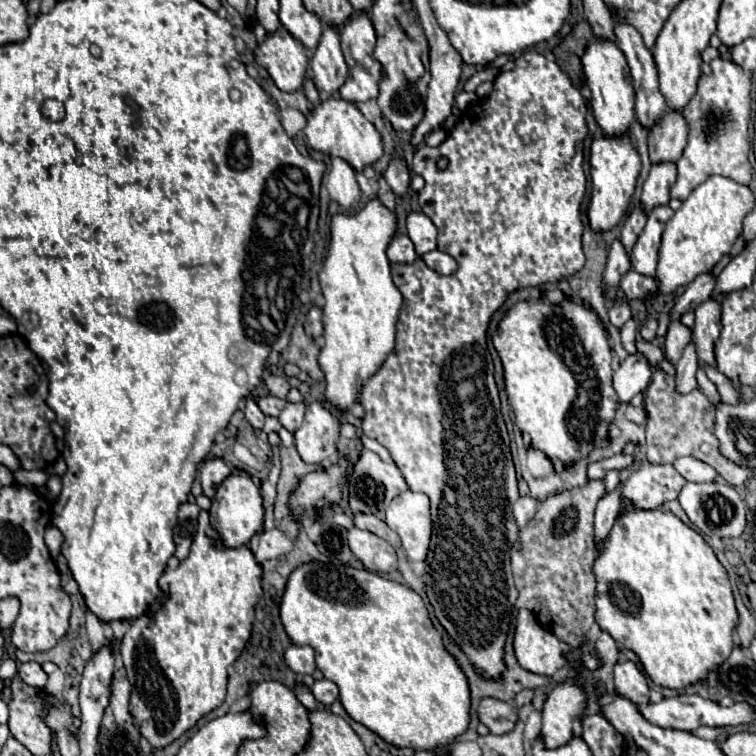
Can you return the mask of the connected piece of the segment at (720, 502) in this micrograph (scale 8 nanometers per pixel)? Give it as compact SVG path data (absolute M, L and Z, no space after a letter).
M688 482L680 496L678 502L682 504L686 516L690 522L696 526L696 530L704 536L718 536L718 538L736 538L742 534L746 526L746 502L738 496L738 492L728 486L728 484L692 484Z

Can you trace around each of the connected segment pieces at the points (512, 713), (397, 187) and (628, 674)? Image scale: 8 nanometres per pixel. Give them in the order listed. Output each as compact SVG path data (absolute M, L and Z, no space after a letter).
M484 698L478 708L480 722L484 722L492 734L508 734L516 726L518 710L512 708L508 702L496 698Z
M396 158L390 162L388 170L384 172L384 180L388 182L388 186L392 188L392 192L398 198L404 198L410 186L410 174L406 168L406 162L396 162Z
M622 662L614 666L614 686L620 696L628 698L636 706L646 706L650 702L646 678L634 662Z

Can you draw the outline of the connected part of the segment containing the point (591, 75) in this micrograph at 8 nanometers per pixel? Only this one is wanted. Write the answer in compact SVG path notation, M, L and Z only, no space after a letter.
M596 38L588 44L584 56L584 74L586 84L592 90L592 112L596 122L600 124L604 134L626 134L628 128L636 122L634 114L634 88L632 88L632 76L628 74L628 64L624 62L624 54L620 54L620 48L608 40Z

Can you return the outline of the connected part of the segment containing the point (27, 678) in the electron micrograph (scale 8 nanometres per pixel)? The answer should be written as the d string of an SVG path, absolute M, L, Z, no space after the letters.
M26 662L26 664L20 664L18 666L18 676L28 684L28 686L34 686L34 688L44 688L46 686L46 672L42 670L42 666L38 662Z

